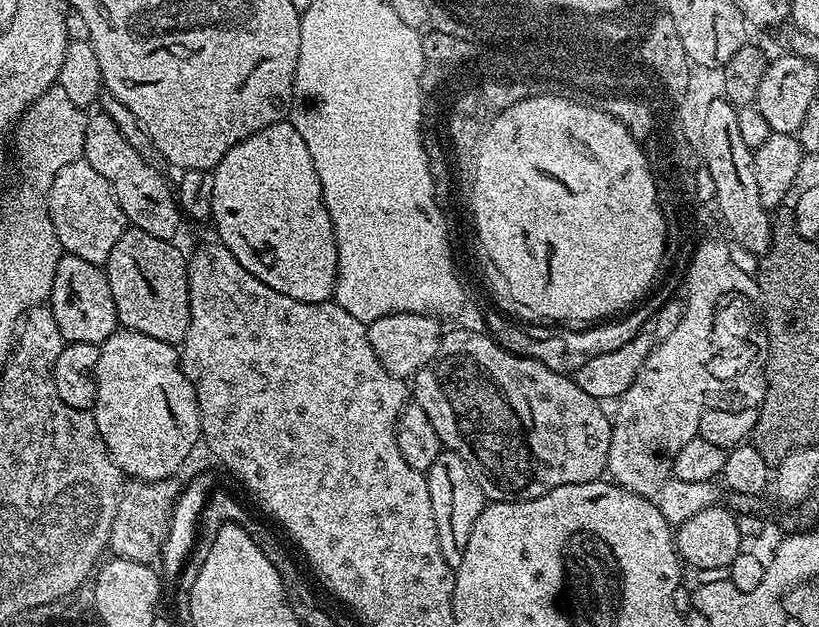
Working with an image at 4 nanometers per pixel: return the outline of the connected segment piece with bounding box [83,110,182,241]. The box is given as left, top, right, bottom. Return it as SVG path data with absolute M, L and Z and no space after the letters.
M99 110L93 112L86 122L83 159L94 166L94 170L98 170L98 174L102 174L106 182L110 182L118 198L118 206L122 206L131 227L146 230L146 234L154 234L154 238L175 241L182 213L176 203L173 185L164 181L164 176L156 169L155 163L144 160L142 154L138 154L138 150L134 150L130 142L122 138L118 126L114 126L114 118Z

